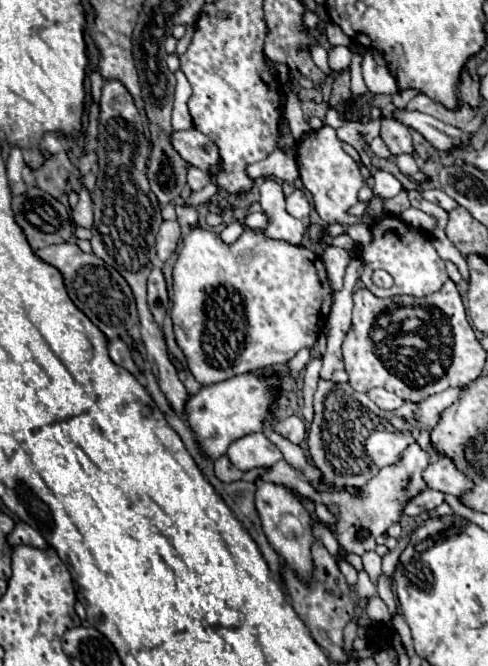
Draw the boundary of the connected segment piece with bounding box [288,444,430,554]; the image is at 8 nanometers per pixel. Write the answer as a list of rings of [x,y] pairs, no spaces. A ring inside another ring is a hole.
[[[412,444],[410,448],[406,448],[406,452],[402,454],[402,460],[398,464],[386,466],[382,468],[382,472],[378,472],[378,476],[374,476],[374,480],[370,480],[358,496],[346,496],[346,492],[314,492],[314,488],[310,488],[310,484],[306,484],[306,480],[302,482],[290,482],[288,486],[298,490],[300,494],[310,496],[316,502],[326,504],[332,512],[336,512],[340,518],[334,524],[334,534],[338,544],[350,552],[350,554],[364,554],[368,550],[374,550],[374,538],[382,536],[390,524],[398,522],[402,516],[402,504],[406,500],[410,500],[410,496],[416,496],[418,492],[422,492],[426,488],[426,484],[422,484],[422,468],[426,468],[426,464],[430,462],[428,454],[418,446]]]

